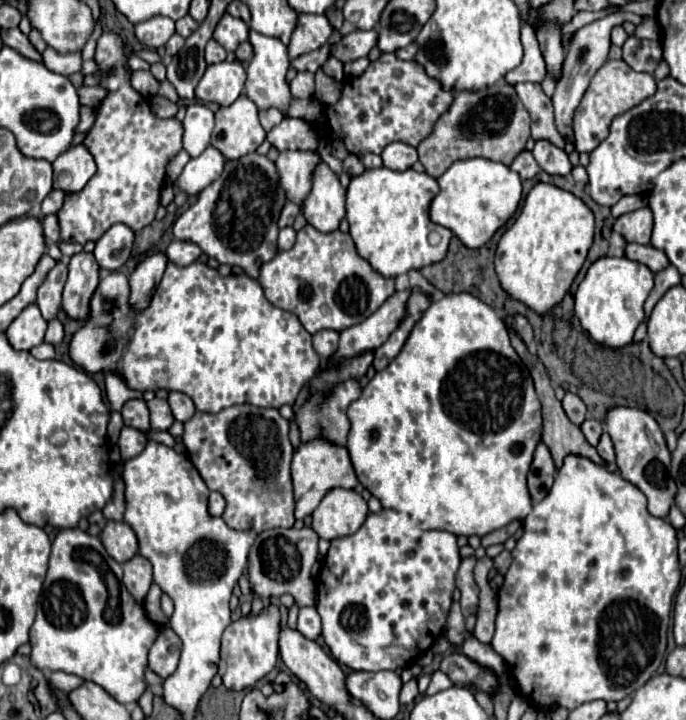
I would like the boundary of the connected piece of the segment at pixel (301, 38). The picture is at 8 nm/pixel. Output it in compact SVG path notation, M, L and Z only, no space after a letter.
M302 13L298 17L298 27L292 33L288 53L290 57L298 57L310 51L316 51L318 47L326 45L330 35L334 33L334 27L326 19L326 15L308 15Z

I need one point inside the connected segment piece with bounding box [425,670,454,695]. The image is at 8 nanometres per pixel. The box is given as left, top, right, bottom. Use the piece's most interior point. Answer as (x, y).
(439, 681)

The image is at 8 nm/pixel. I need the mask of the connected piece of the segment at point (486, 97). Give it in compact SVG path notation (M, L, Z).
M506 81L484 87L482 91L460 91L452 107L438 119L434 131L418 145L420 163L430 177L440 177L454 161L486 157L510 165L530 137L530 115L522 107L514 85Z

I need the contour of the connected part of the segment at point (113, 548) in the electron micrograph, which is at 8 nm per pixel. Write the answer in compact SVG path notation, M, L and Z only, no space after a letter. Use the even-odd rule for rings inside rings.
M108 521L102 529L102 545L118 563L130 561L138 553L138 539L130 525L124 521Z

